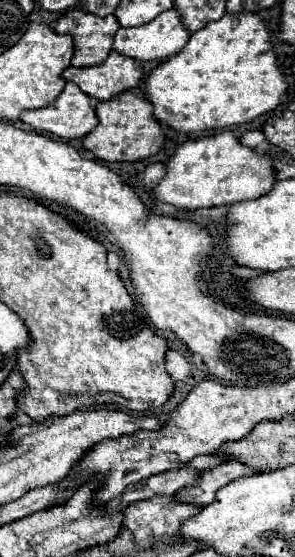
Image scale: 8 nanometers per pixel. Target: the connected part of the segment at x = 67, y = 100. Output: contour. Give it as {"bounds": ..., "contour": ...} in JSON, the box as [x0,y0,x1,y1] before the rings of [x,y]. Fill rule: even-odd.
{"bounds":[20,83,98,139],"contour":[[[66,83],[62,95],[52,105],[22,113],[20,121],[62,139],[80,139],[98,127],[92,99],[74,83]]]}

